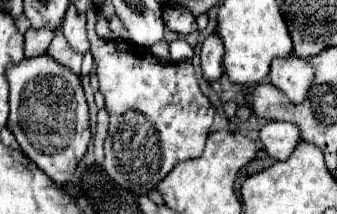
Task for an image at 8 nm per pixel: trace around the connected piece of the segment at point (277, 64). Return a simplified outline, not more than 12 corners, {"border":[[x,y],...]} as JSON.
{"border":[[297,55],[271,61],[269,81],[293,103],[303,103],[315,69]]}

